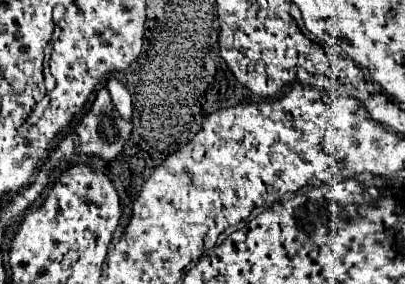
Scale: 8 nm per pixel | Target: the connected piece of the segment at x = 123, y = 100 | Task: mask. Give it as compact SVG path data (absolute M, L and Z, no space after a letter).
M110 79L110 81L108 81L108 91L110 91L112 103L114 103L114 107L118 109L118 113L121 114L121 117L127 121L132 121L132 98L130 93L126 91L126 87L124 87L118 79Z

